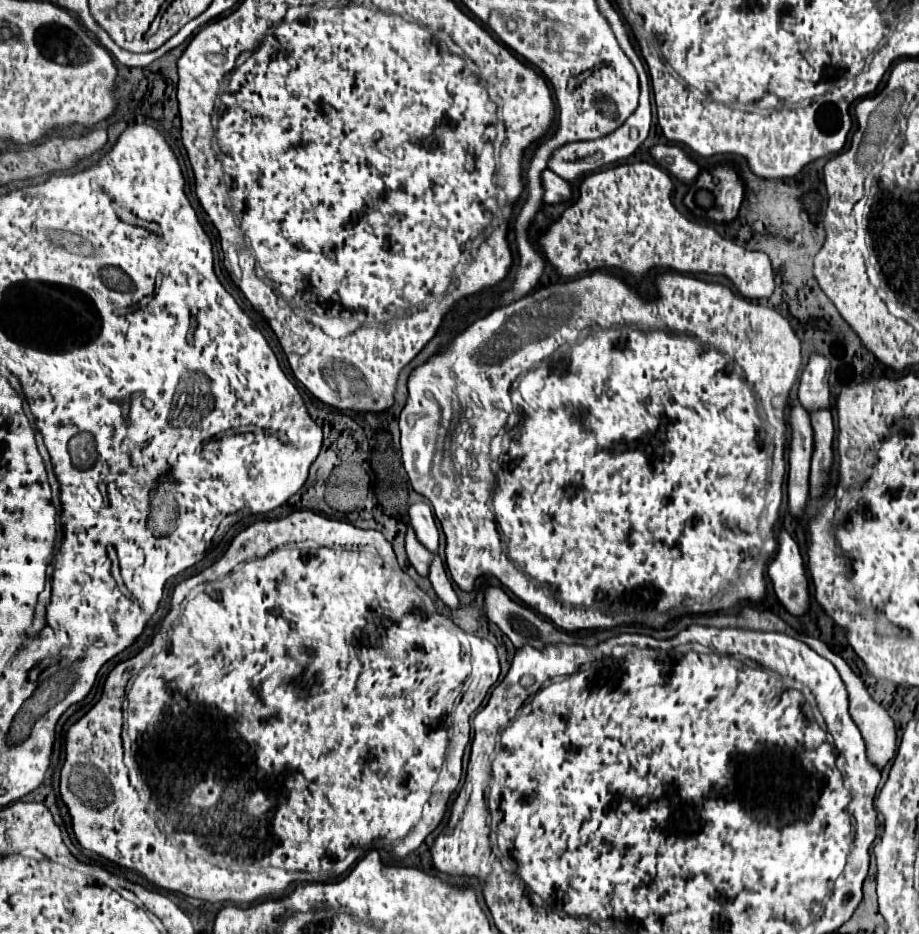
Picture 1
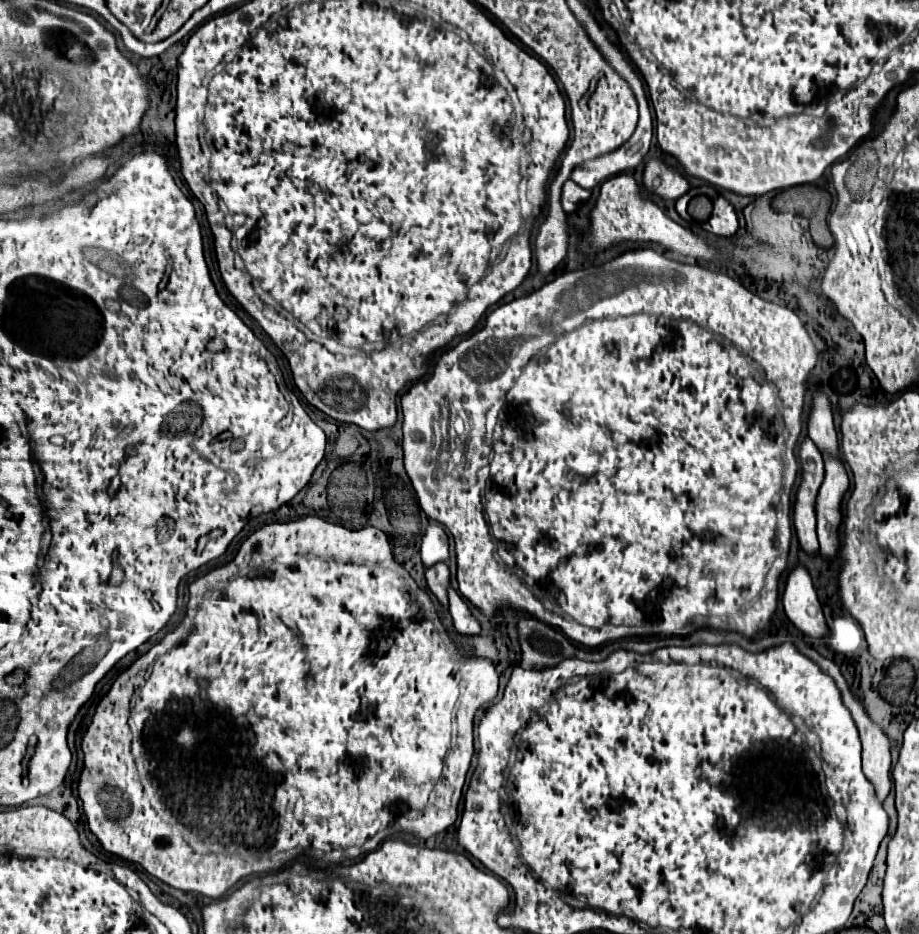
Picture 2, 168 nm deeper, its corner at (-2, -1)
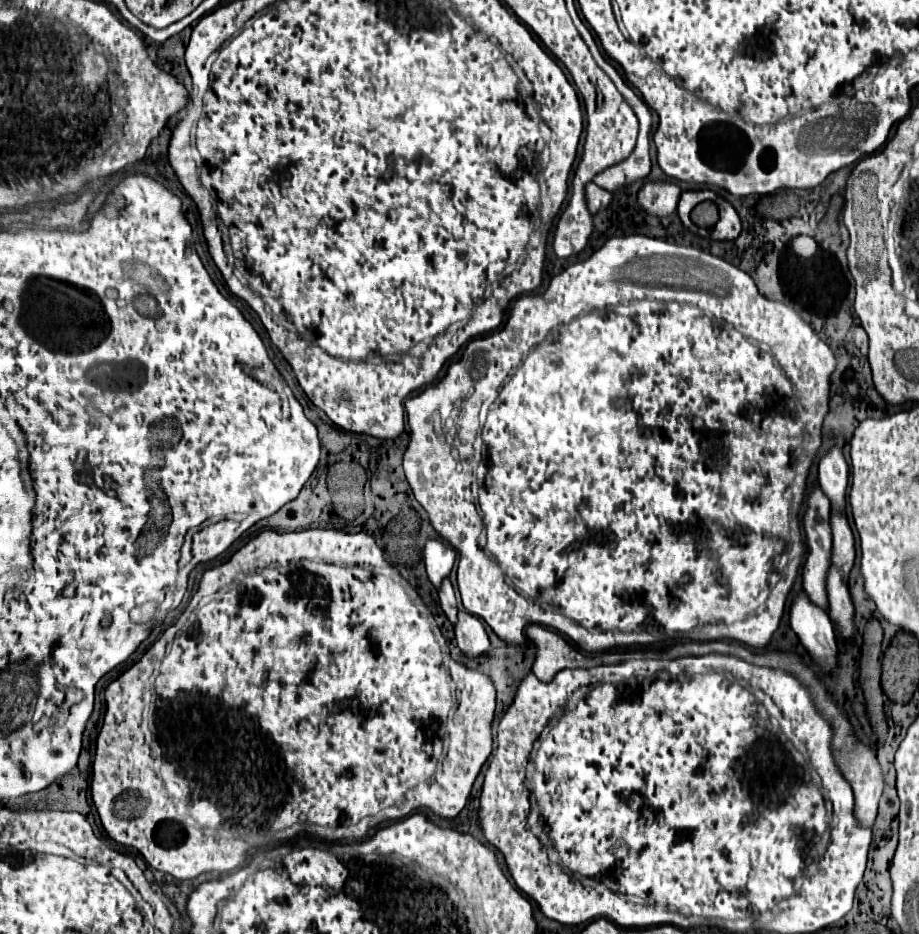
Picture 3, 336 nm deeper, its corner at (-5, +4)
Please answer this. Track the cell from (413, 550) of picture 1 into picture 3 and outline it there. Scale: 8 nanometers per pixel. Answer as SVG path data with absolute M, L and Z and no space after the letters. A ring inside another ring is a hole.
M444 581L444 585L440 587L440 607L444 609L446 617L450 619L452 625L456 625L456 615L458 615L458 605L456 605L456 595L454 589L450 585L450 581Z

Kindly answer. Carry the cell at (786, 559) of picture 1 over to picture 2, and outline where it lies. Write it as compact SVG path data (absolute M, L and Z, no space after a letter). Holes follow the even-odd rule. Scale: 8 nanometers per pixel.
M795 564L795 568L787 576L783 590L783 608L787 618L805 636L821 638L829 632L811 574L803 564Z

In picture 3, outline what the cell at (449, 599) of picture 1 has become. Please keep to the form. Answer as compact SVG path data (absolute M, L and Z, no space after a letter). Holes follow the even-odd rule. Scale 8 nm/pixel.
M466 611L458 613L456 643L466 657L482 657L490 651L490 639L484 625L480 621L474 621L474 617Z

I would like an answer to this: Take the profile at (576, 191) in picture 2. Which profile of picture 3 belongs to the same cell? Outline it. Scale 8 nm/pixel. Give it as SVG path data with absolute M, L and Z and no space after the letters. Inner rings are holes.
M588 185L588 209L592 213L598 213L600 209L606 209L612 203L612 193L604 191L598 185Z

